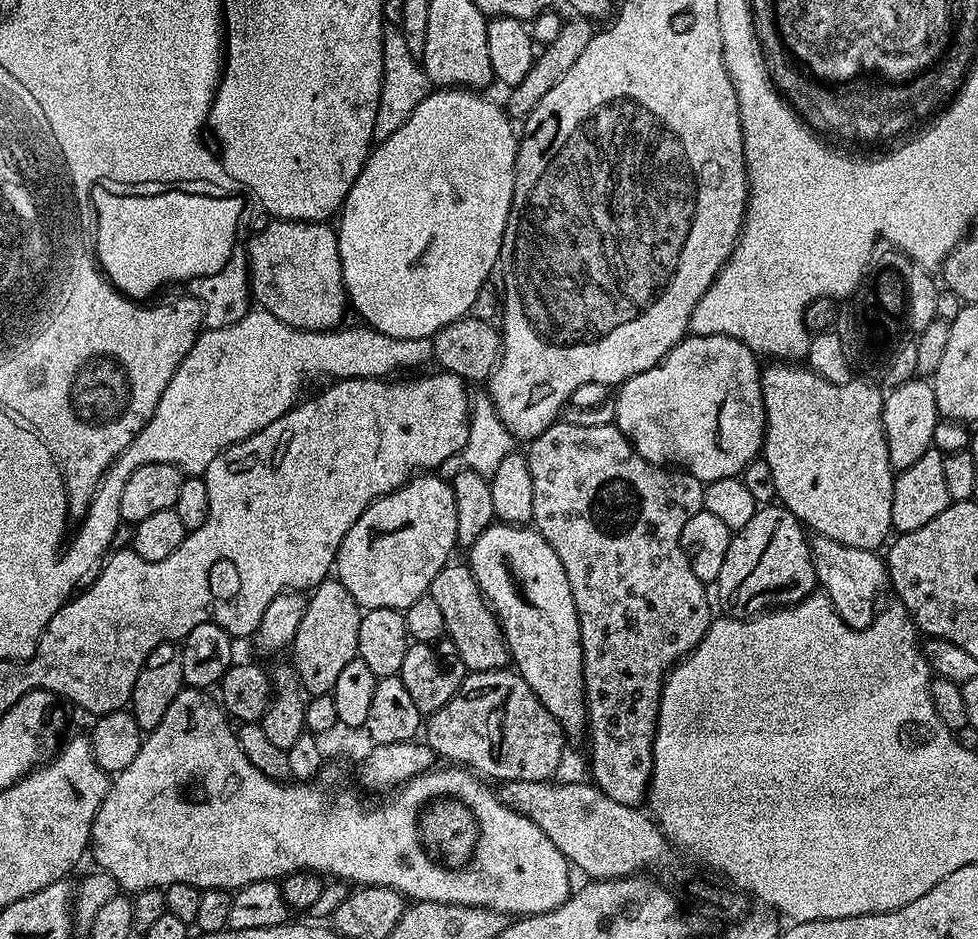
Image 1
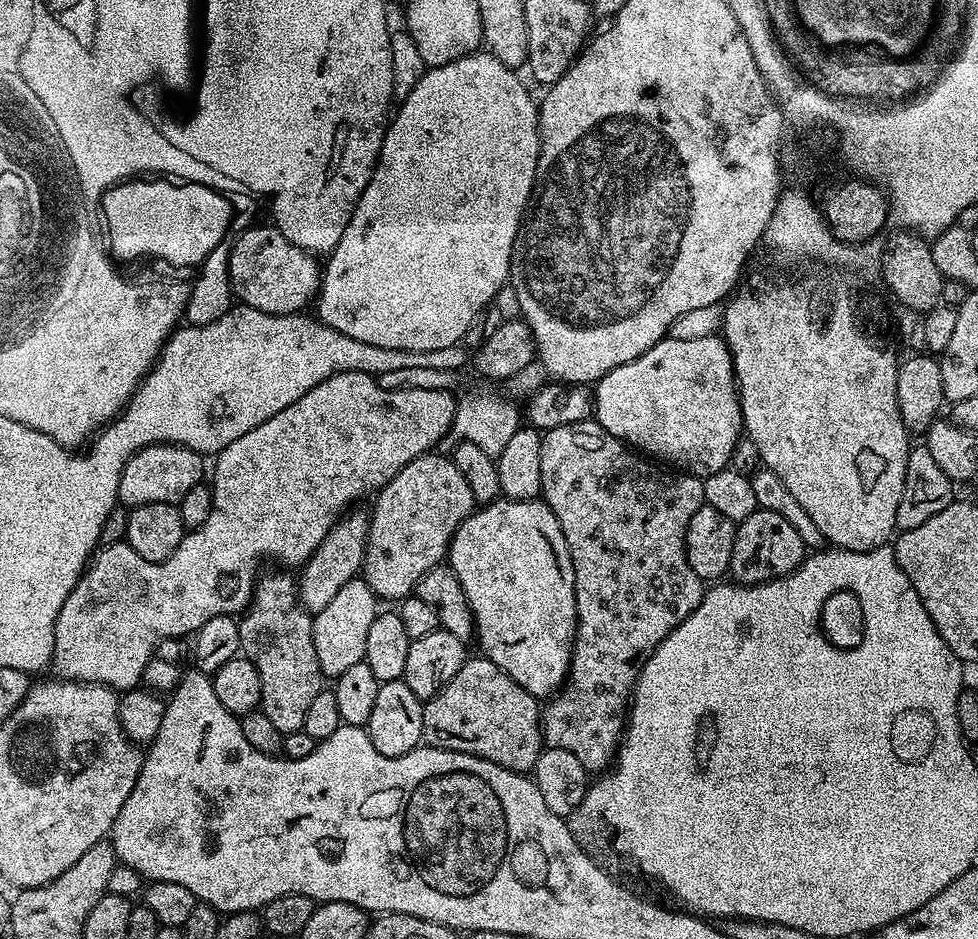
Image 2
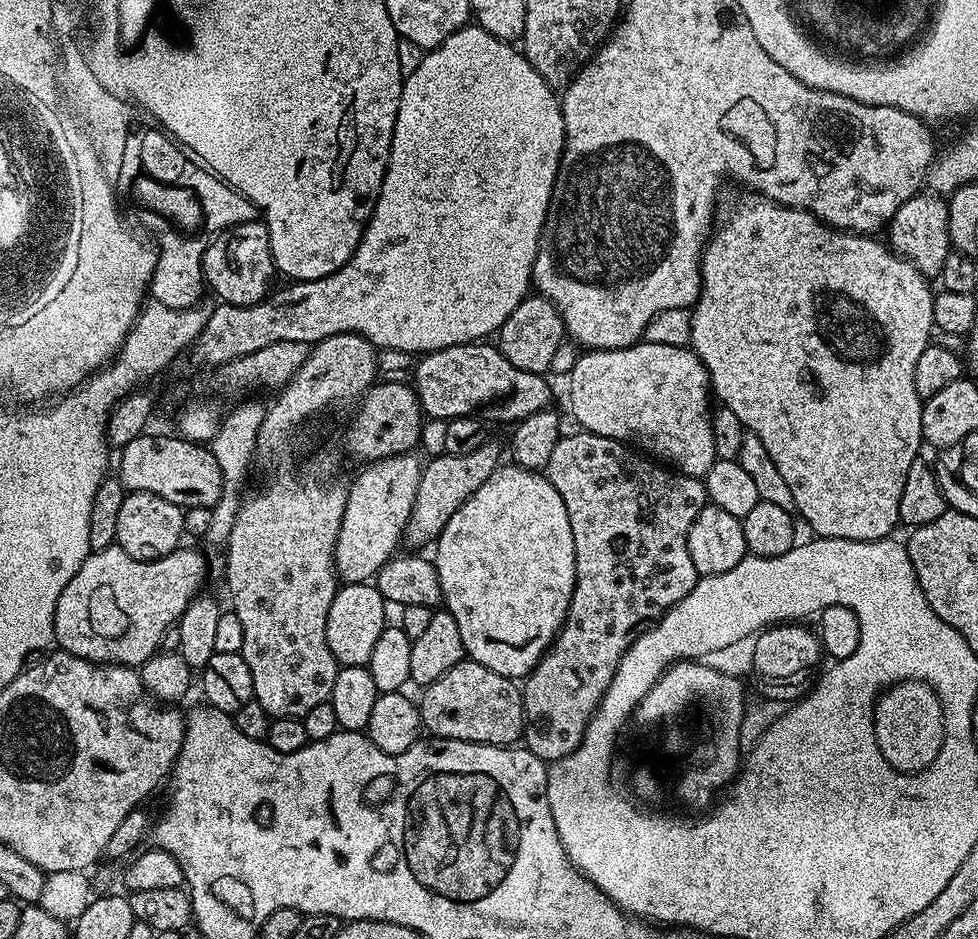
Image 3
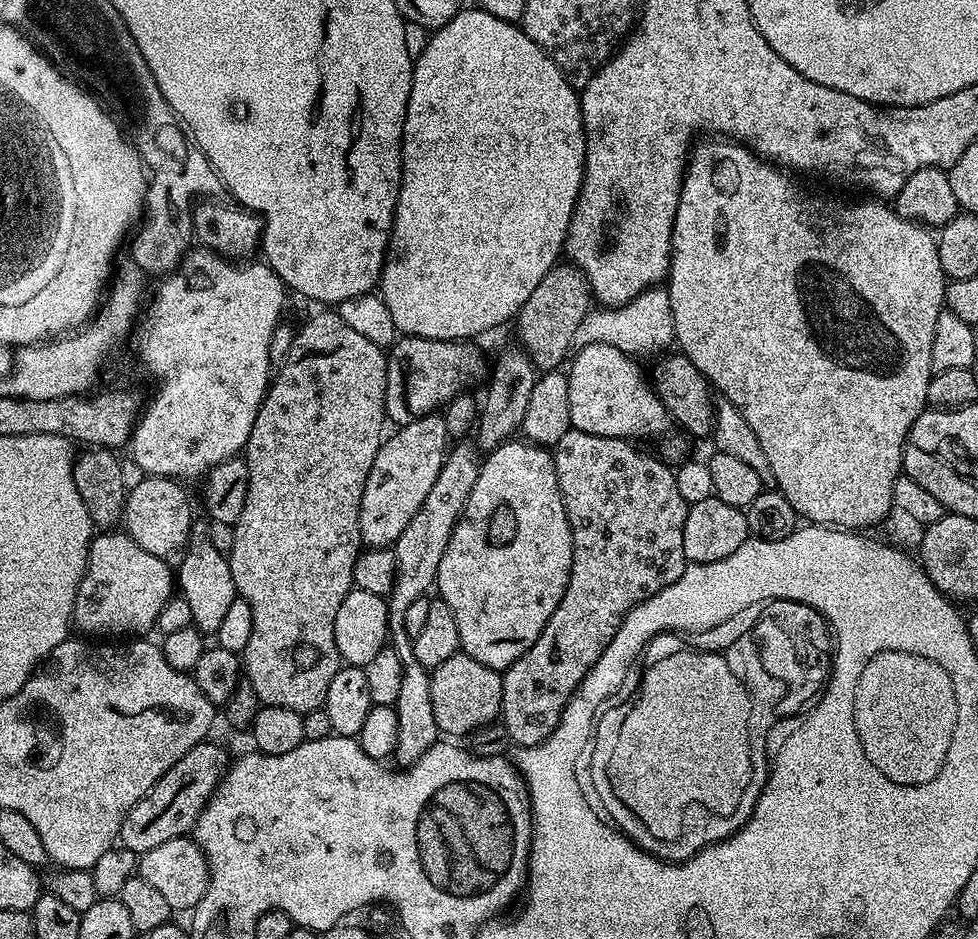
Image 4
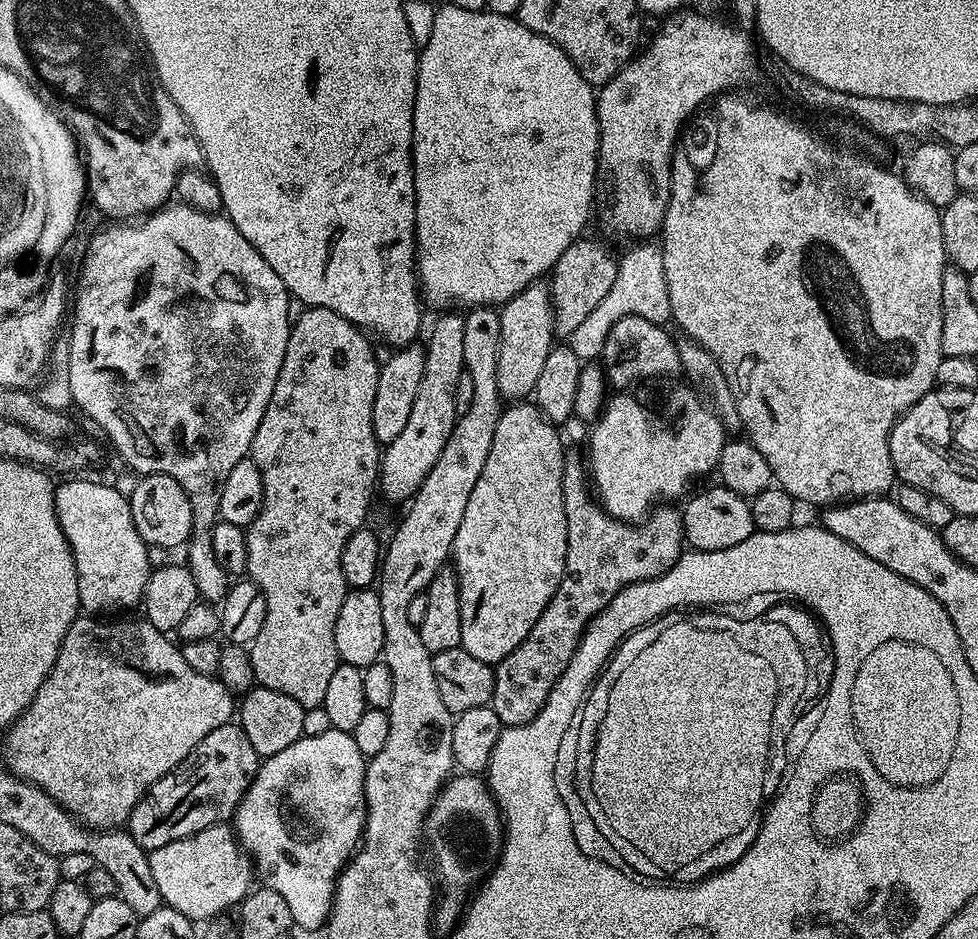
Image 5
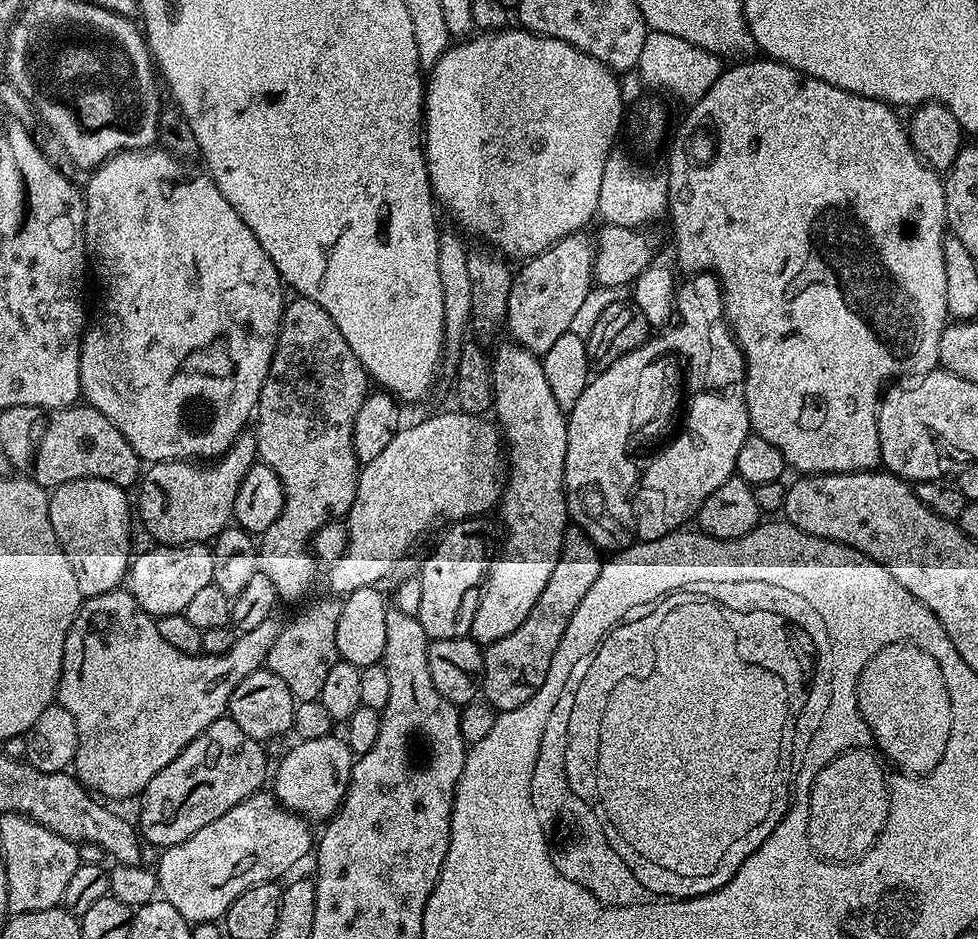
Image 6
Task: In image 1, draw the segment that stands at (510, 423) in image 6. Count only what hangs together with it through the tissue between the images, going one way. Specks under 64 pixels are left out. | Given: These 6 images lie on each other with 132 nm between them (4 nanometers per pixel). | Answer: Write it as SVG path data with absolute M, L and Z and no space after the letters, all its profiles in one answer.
M494 522L471 545L471 570L476 577L480 592L488 601L491 609L500 621L504 631L504 640L508 643L508 655L515 671L534 690L538 702L550 710L550 714L560 723L565 737L569 741L585 735L588 727L588 702L584 698L584 655L580 641L580 623L574 606L574 594L570 594L570 578L562 570L554 546L542 538L535 527L518 524Z

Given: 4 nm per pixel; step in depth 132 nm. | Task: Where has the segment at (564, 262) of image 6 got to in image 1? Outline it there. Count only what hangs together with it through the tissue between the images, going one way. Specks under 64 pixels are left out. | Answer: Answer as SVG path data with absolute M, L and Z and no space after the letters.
M417 474L398 490L379 496L364 511L362 518L346 530L346 538L342 538L342 546L336 555L335 579L350 590L350 598L354 598L361 609L409 608L418 602L418 598L429 595L434 574L453 559L452 551L458 548L457 534L458 509L451 483L440 474Z

